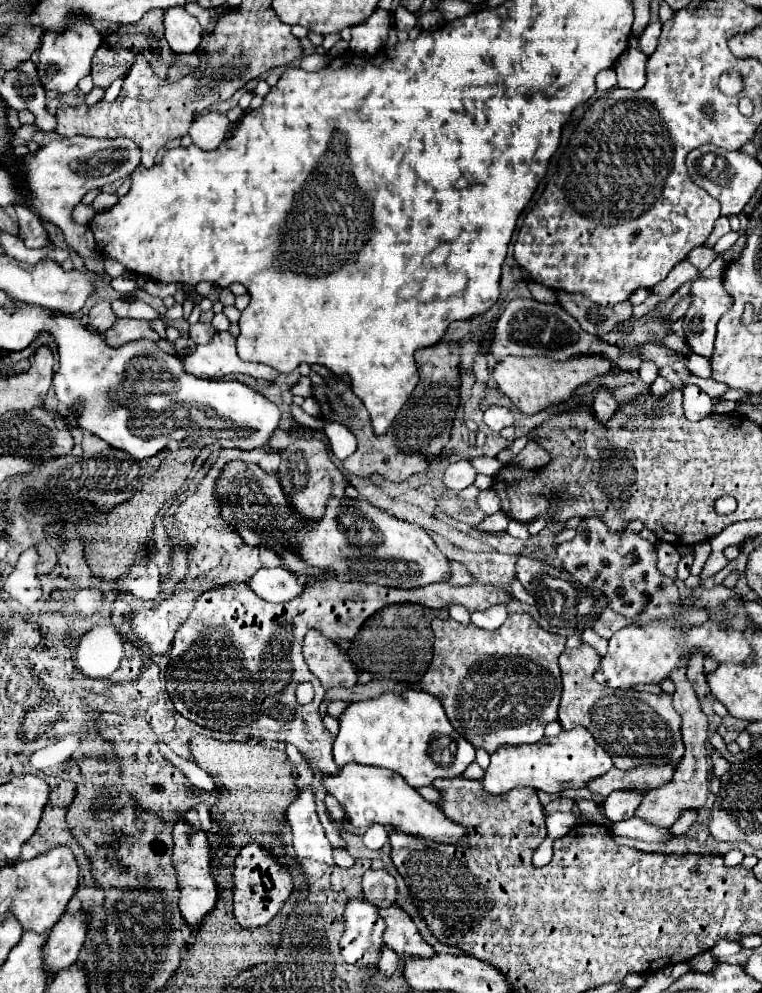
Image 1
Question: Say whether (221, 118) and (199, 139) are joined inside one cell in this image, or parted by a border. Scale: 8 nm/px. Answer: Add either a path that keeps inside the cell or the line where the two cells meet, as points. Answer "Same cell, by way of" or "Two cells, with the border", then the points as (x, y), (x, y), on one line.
Same cell, by way of (211, 130)

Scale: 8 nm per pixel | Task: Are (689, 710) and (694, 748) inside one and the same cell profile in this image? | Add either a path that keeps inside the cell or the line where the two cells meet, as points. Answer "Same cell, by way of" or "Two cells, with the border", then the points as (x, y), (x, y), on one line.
Same cell, by way of (699, 729)

